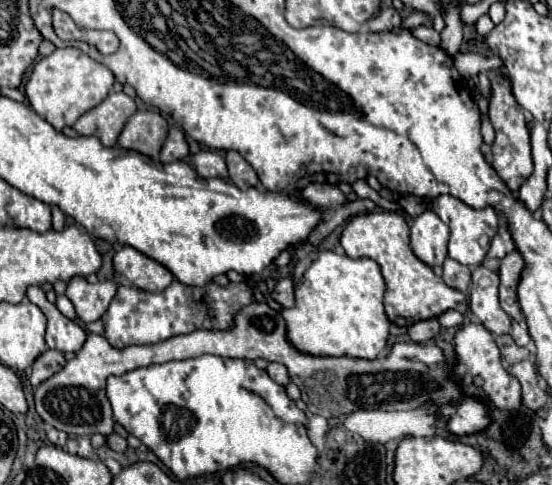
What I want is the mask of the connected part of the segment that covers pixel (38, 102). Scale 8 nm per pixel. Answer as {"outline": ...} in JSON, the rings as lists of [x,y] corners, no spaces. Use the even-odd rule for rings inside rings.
{"outline":[[[65,47],[55,49],[51,55],[41,57],[35,63],[25,85],[25,95],[41,119],[45,119],[57,131],[63,131],[63,127],[71,127],[91,107],[97,107],[109,95],[113,83],[115,75],[107,65],[91,59],[77,47]]]}

